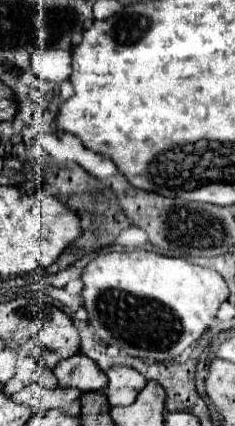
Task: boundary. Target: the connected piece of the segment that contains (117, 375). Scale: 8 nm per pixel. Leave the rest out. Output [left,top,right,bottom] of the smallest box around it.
[106,367,146,407]

